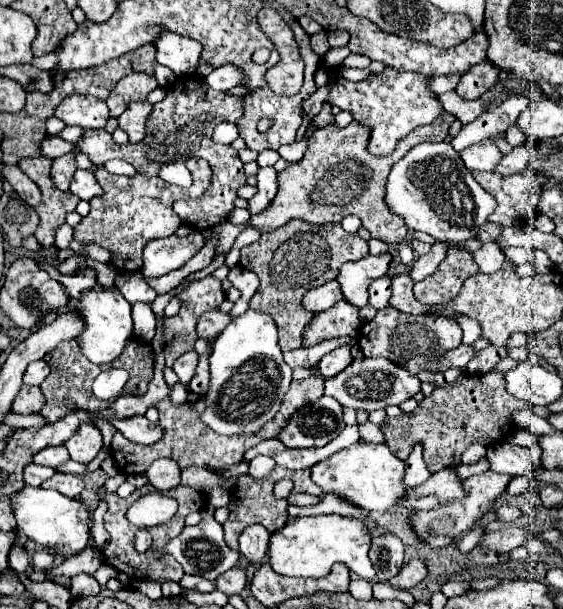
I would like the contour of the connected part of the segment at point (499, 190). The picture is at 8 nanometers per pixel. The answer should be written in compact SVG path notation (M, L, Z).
M531 164L525 170L521 170L521 172L513 174L513 176L499 176L495 172L473 172L473 178L497 200L497 208L489 216L489 222L503 224L503 226L531 222L533 218L527 218L527 216L535 214L543 184L547 182L547 178L537 168L531 168Z

